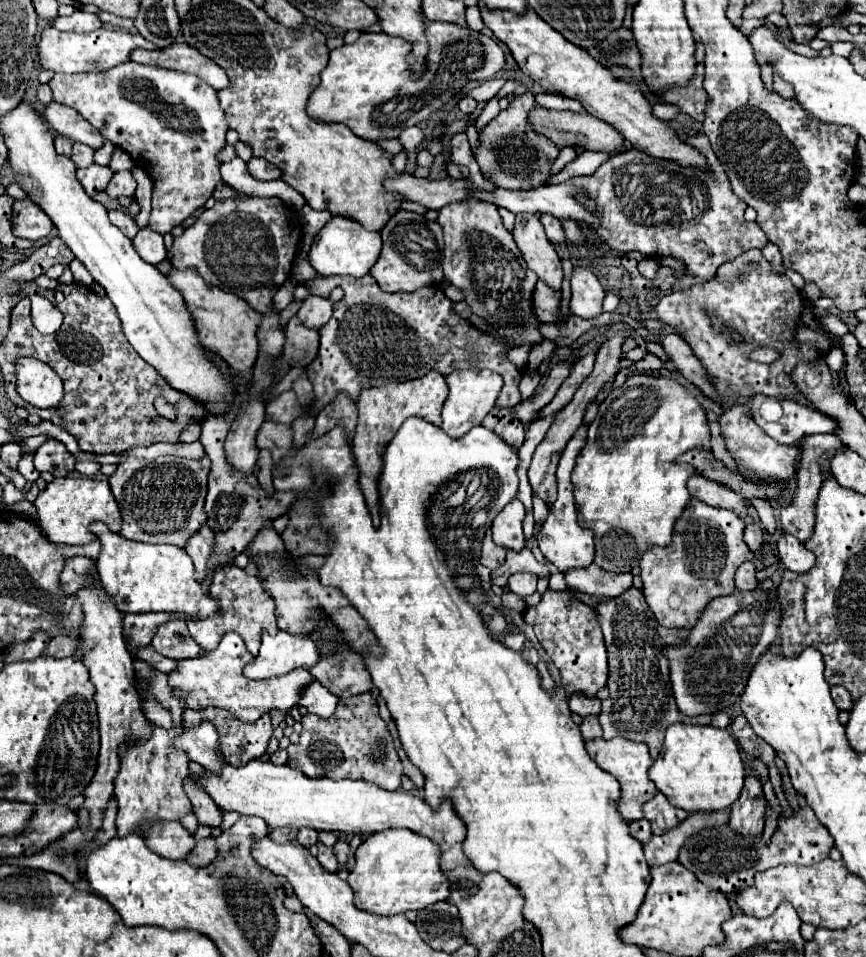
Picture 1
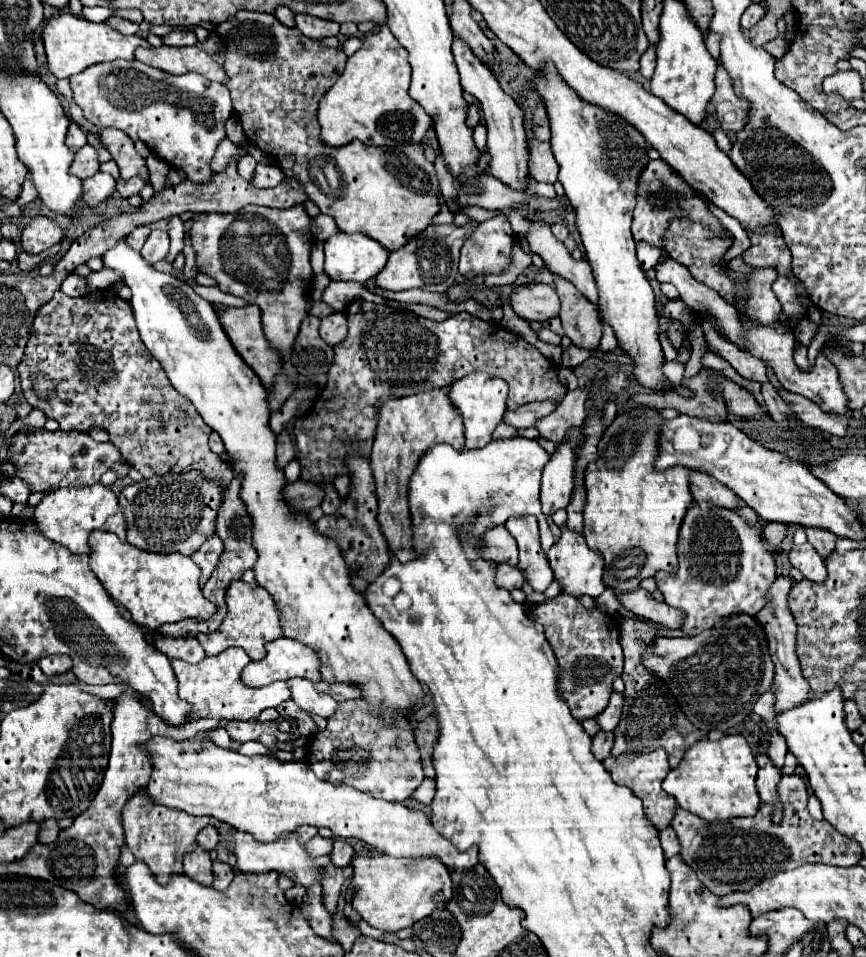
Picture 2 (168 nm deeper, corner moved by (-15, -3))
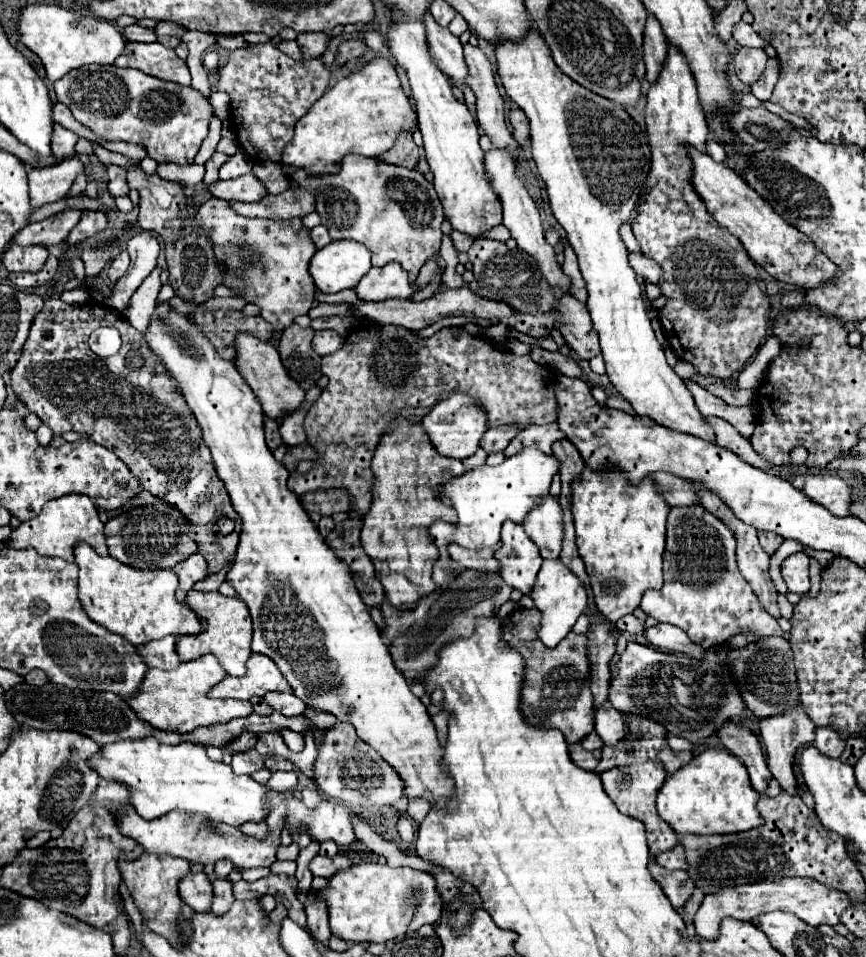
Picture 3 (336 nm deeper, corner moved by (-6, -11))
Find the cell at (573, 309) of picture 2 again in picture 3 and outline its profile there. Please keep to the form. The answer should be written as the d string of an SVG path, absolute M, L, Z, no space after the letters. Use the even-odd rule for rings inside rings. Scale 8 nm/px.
M564 293L558 299L558 313L562 317L558 331L562 333L566 345L580 357L590 359L600 353L598 333L590 323L586 305L574 299L570 293Z

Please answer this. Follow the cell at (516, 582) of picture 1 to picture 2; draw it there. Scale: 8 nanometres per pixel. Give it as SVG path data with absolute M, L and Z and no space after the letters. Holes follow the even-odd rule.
M511 517L505 523L507 531L519 545L519 563L517 567L523 571L525 581L539 593L543 593L553 581L553 571L549 567L547 555L543 553L540 543L537 519L527 517Z

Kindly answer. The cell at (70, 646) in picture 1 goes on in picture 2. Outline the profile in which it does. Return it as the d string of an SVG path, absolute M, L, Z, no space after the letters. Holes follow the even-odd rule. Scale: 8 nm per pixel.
M51 655L39 661L39 667L45 675L61 675L65 671L71 671L71 657L67 655Z

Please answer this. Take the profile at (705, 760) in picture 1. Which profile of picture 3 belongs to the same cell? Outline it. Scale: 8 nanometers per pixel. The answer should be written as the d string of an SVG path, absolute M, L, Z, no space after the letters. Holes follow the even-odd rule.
M706 749L696 755L688 765L666 777L658 791L658 813L670 823L670 827L684 833L714 835L714 833L738 833L762 825L756 801L758 793L752 791L748 771L744 763L726 749Z

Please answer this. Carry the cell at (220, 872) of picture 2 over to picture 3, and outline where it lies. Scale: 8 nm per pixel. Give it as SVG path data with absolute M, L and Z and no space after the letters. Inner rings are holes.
M214 879L214 901L212 901L212 911L214 915L222 915L230 909L230 905L234 903L234 895L232 895L232 883L226 879Z

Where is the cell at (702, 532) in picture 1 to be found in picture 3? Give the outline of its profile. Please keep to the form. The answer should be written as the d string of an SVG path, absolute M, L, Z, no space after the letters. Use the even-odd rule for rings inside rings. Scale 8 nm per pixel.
M700 505L672 507L668 515L668 539L666 539L666 551L664 551L664 587L660 591L646 591L642 595L640 607L656 621L678 625L680 629L686 631L686 635L696 645L704 649L724 643L726 639L742 631L754 631L760 637L784 633L778 621L762 607L752 587L740 575L740 569L736 565L736 539L732 531L718 517L714 517L708 511L702 511Z

